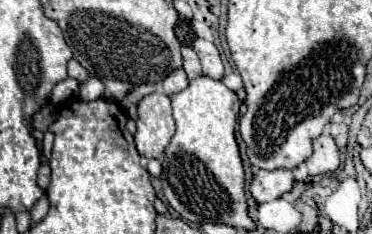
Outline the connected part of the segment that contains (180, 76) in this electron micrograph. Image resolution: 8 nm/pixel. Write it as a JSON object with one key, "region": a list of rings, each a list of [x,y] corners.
{"region":[[[178,67],[178,71],[172,71],[164,81],[162,81],[162,89],[166,95],[172,95],[172,93],[178,93],[182,89],[188,87],[188,75],[182,67]]]}

